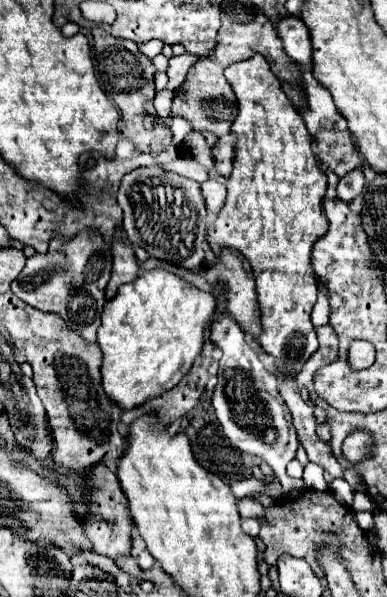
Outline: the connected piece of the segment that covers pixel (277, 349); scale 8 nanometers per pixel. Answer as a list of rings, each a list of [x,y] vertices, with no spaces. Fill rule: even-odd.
[[[254,55],[252,59],[238,61],[230,65],[224,75],[238,99],[238,117],[232,123],[232,133],[238,137],[238,141],[234,169],[226,181],[228,197],[214,225],[208,229],[208,245],[216,255],[228,247],[236,249],[248,259],[256,281],[262,323],[262,333],[256,341],[264,353],[274,357],[274,367],[270,369],[272,375],[298,375],[304,361],[308,361],[308,357],[318,349],[316,331],[310,321],[318,293],[310,251],[314,241],[328,231],[328,219],[324,217],[322,209],[322,199],[326,195],[326,175],[318,167],[318,159],[312,153],[314,139],[308,135],[302,115],[288,101],[278,77],[270,71],[270,65],[264,57]]]

